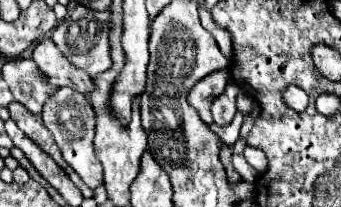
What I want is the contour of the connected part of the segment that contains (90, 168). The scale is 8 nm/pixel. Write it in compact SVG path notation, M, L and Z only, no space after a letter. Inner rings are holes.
M59 88L59 92L55 96L51 96L51 100L47 100L47 108L43 108L43 122L45 122L47 130L53 134L63 160L81 176L81 180L89 188L97 188L99 184L103 184L103 168L101 168L97 156L93 154L95 112L93 112L89 100L71 88Z

